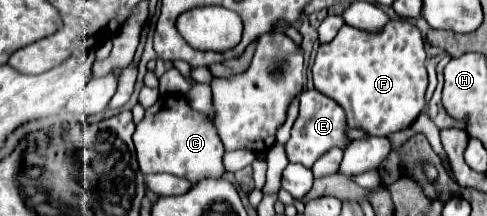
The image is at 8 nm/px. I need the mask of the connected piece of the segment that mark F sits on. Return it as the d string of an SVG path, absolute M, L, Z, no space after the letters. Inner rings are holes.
M390 20L386 27L386 33L380 35L368 35L356 27L344 25L338 35L330 43L322 43L316 53L316 61L312 67L314 87L332 97L342 105L348 117L348 127L360 127L366 129L370 135L390 135L394 131L406 129L412 125L412 121L420 115L424 109L424 91L428 87L428 75L426 75L426 51L424 51L424 35L416 25L406 20ZM392 25L400 25L400 29L392 29Z

